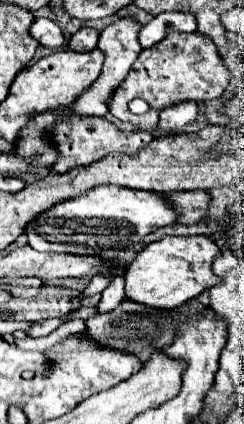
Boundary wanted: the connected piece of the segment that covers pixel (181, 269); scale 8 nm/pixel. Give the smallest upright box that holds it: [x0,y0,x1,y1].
[123,236,217,310]

